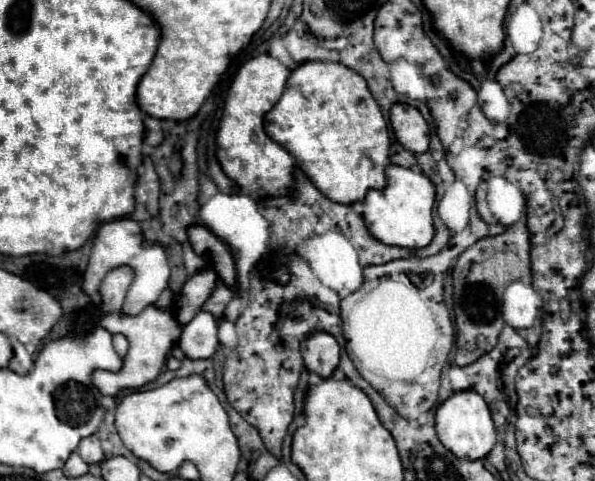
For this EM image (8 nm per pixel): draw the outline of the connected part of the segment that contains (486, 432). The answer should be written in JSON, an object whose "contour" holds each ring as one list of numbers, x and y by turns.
{"contour":[[473,389,457,391,435,411,435,431,439,441,459,459,483,459,495,445,495,425,485,399]]}

